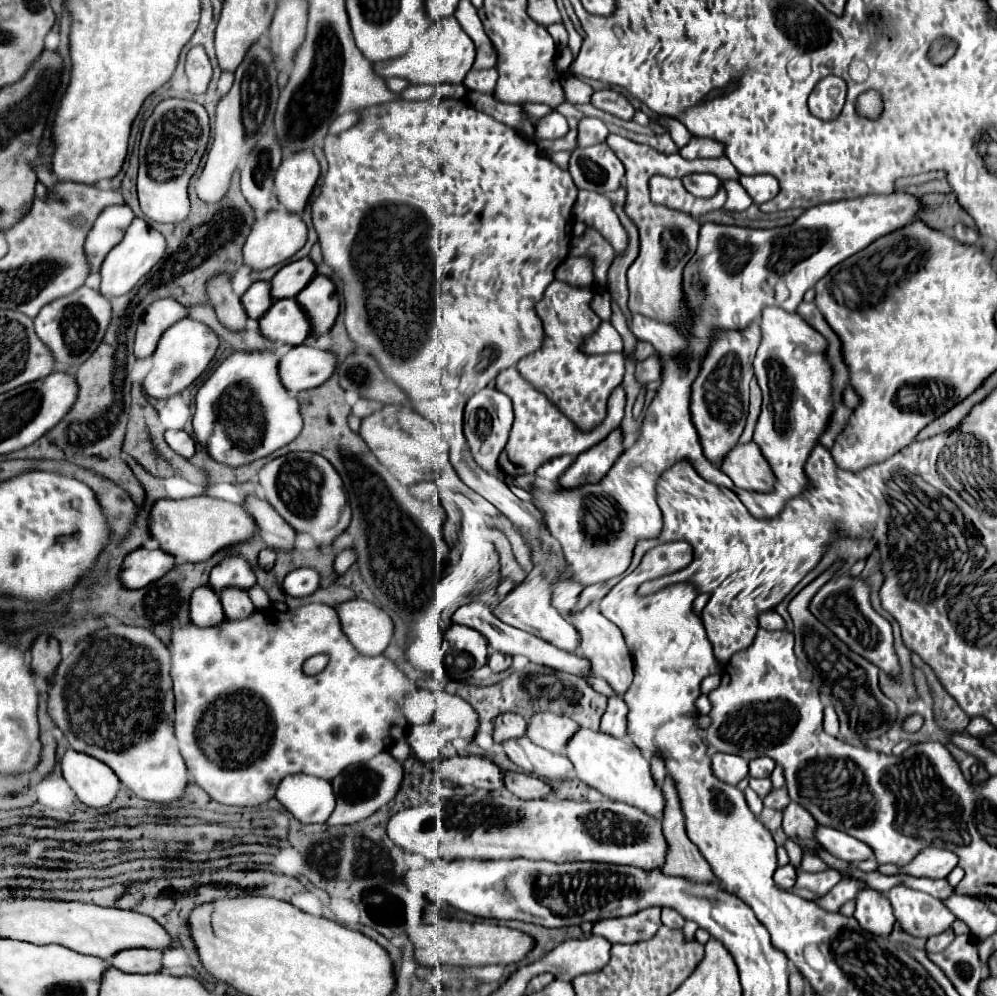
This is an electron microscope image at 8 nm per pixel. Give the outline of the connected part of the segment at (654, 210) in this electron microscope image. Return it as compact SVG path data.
M609 135L607 145L615 155L621 159L625 167L625 213L627 217L637 225L639 229L639 257L627 271L627 285L629 285L629 309L631 313L641 313L665 323L673 325L687 325L691 317L687 315L685 303L683 303L683 291L681 291L681 271L687 265L687 261L693 257L697 249L697 235L699 235L699 223L681 213L673 211L663 205L655 205L649 199L647 181L651 175L667 175L667 177L683 177L691 173L715 173L721 181L725 179L737 179L737 171L731 165L727 157L719 159L684 159L679 153L663 155L653 151L649 145L633 143L619 135Z

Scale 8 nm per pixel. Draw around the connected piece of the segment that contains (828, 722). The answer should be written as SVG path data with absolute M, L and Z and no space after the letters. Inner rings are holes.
M829 705L825 707L825 721L823 721L823 727L829 735L839 735L839 721L837 721L837 715L835 715L835 709Z

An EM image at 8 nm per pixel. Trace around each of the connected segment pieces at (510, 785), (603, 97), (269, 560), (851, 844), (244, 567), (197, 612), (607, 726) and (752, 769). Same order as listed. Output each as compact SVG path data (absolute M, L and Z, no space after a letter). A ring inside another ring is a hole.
M505 773L505 787L519 799L541 799L551 797L553 789L539 777L527 775L527 773Z
M610 89L596 91L592 95L591 103L595 107L619 117L619 119L625 119L625 121L631 121L635 115L633 105L623 95Z
M267 547L267 549L263 549L263 551L259 553L259 565L261 565L265 571L273 569L275 559L277 559L277 553L275 553L275 551L271 551L269 547Z
M817 825L815 829L815 839L821 843L823 849L827 849L831 855L839 857L839 859L845 859L845 861L851 861L851 863L859 863L863 859L869 859L873 857L873 851L871 847L867 847L865 843L861 843L859 839L839 831L839 829L833 829L833 827L823 827L823 825Z
M227 555L219 565L211 569L209 585L221 593L225 587L239 587L243 591L255 585L255 573L241 555Z
M203 585L191 593L191 621L199 627L211 627L225 619L219 595L211 587Z
M621 695L609 697L601 719L601 731L613 737L627 737L627 705Z
M759 757L749 763L749 775L751 777L769 777L775 769L775 761L769 757Z

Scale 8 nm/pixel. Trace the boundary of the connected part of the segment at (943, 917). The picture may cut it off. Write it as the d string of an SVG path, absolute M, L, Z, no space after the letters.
M895 887L887 893L895 919L901 929L913 937L933 937L951 927L955 921L953 913L935 897L913 891L907 887Z

